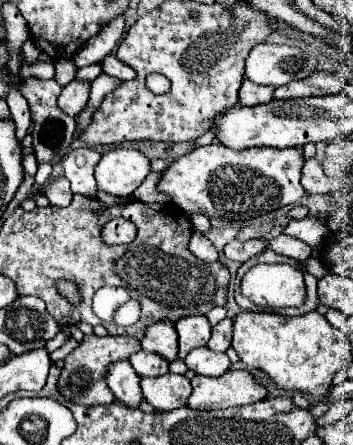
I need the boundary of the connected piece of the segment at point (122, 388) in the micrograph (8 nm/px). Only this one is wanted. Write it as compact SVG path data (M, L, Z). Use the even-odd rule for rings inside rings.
M116 362L110 366L108 386L116 400L120 400L126 406L138 408L144 400L140 392L140 376L134 372L130 362Z

